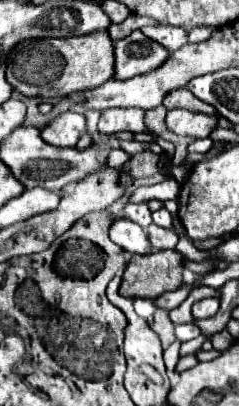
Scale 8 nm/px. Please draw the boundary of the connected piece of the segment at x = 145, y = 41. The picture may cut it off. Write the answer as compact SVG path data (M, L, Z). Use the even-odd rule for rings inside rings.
M132 31L128 37L114 41L114 59L114 79L130 79L160 67L168 53L140 31Z

